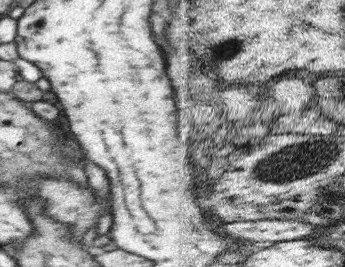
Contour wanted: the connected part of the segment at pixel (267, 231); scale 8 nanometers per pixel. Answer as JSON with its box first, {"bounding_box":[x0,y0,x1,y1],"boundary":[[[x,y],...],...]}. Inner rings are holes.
{"bounding_box":[217,219,317,244],"boundary":[[[295,219],[240,220],[239,222],[217,223],[217,225],[237,240],[255,240],[255,242],[273,244],[309,238],[317,230],[315,225]]]}

